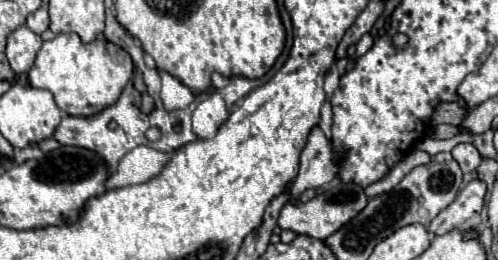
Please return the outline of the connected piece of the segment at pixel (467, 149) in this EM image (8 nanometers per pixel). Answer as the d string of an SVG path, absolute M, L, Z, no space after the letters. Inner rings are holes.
M458 144L454 150L452 150L452 156L454 160L460 164L462 172L472 172L480 166L482 158L478 154L478 150L472 146L472 144Z

